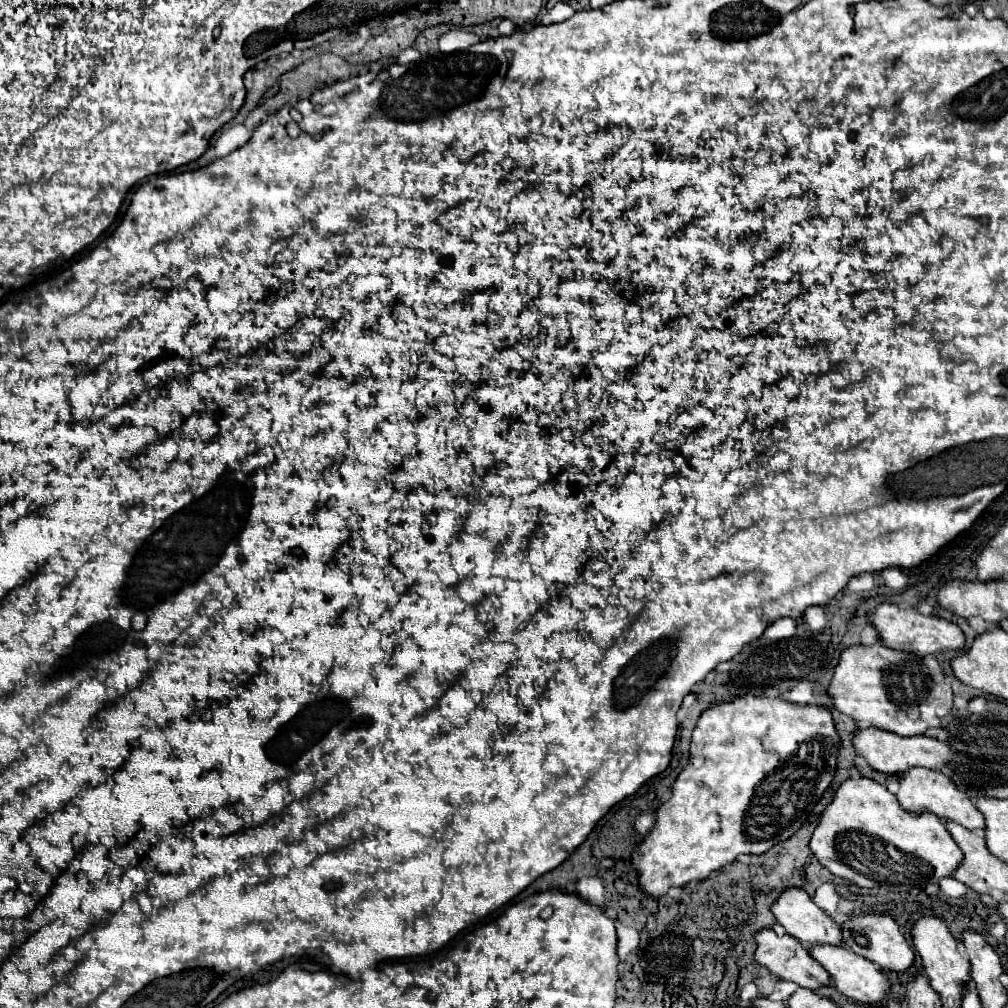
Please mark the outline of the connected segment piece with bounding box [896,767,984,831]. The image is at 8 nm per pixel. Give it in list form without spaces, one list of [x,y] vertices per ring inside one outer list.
[[[914,767],[908,769],[906,773],[900,775],[900,789],[896,793],[900,805],[906,811],[922,811],[928,809],[930,813],[942,817],[942,819],[952,819],[956,823],[960,823],[966,829],[972,831],[982,831],[984,829],[984,817],[982,813],[972,805],[972,801],[964,795],[964,791],[960,791],[952,779],[948,779],[946,775],[940,775],[932,769],[924,769],[924,767]]]

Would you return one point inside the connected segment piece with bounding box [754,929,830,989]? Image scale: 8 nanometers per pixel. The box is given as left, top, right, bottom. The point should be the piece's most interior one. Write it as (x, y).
(784, 956)

